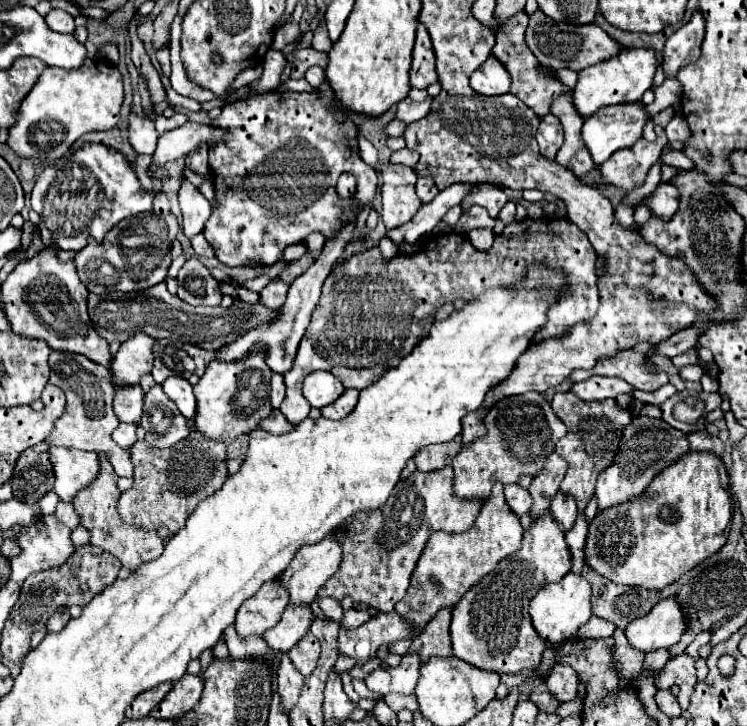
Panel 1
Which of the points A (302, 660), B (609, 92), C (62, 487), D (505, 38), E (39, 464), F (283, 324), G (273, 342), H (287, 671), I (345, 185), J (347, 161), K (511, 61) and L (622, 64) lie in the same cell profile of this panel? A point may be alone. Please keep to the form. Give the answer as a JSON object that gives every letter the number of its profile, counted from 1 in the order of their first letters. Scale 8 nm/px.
{"A":1,"B":2,"C":3,"D":4,"E":5,"F":6,"G":6,"H":7,"I":8,"J":9,"K":4,"L":2}

